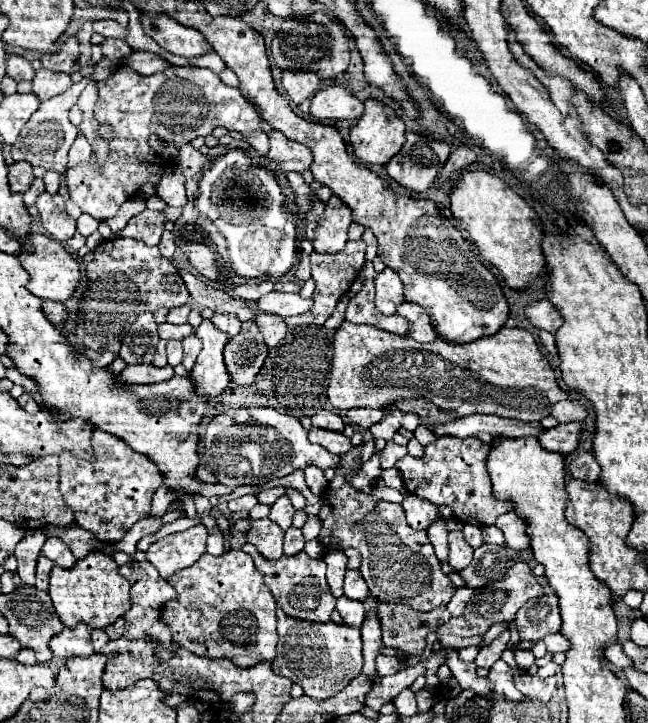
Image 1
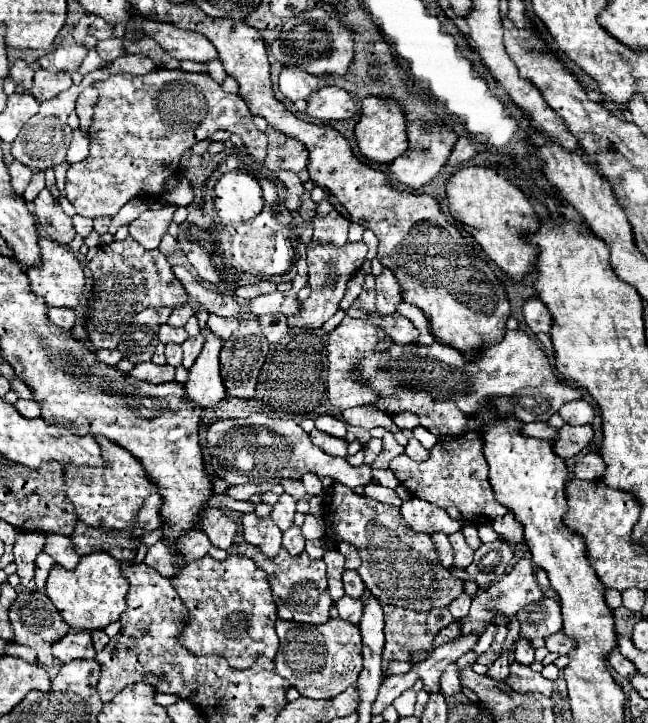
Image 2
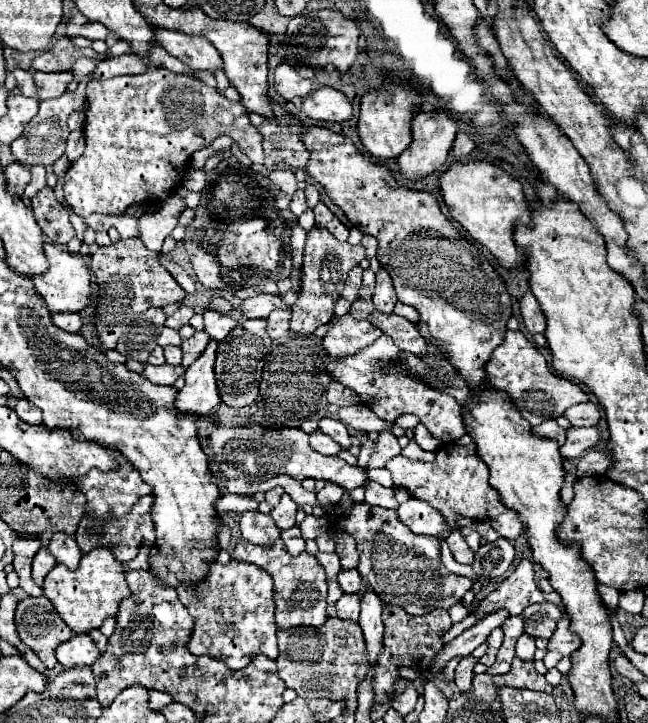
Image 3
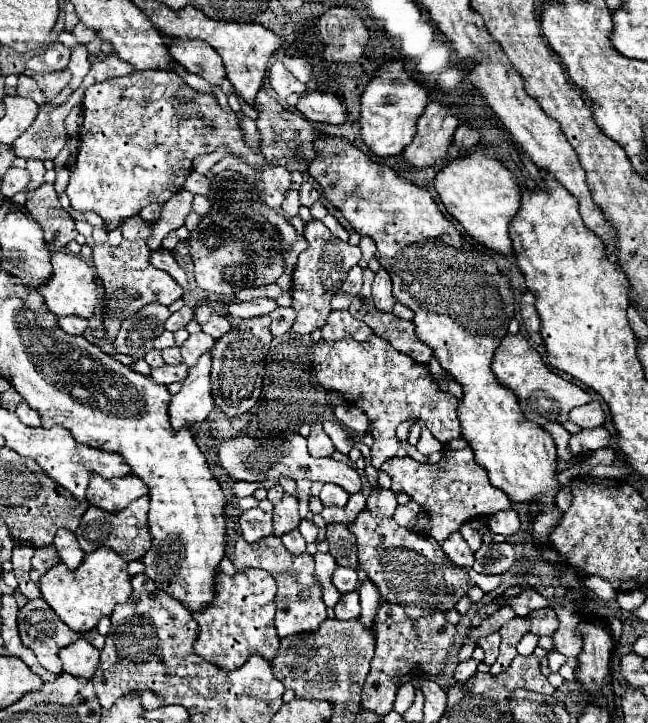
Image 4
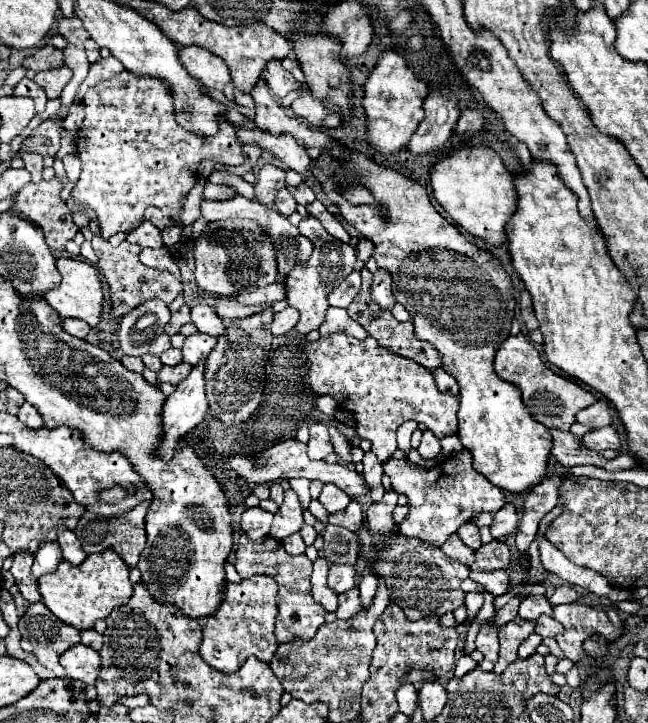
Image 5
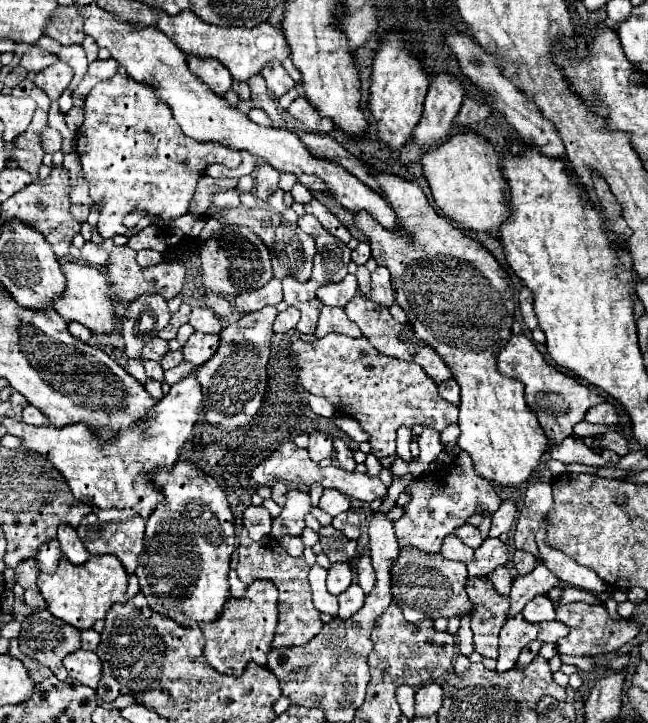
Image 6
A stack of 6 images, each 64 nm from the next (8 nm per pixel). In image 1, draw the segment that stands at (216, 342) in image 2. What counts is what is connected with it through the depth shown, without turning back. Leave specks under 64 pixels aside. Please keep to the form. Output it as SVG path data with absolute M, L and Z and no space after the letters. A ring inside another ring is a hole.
M202 320L202 324L196 330L196 336L202 340L204 346L202 352L198 354L194 368L190 370L190 380L194 384L196 394L212 400L220 396L230 382L222 356L228 336L220 332L210 320Z

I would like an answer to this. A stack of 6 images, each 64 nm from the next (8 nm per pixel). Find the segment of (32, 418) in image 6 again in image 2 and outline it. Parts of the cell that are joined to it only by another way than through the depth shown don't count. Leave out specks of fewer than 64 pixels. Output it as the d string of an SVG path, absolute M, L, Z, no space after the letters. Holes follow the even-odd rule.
M18 400L18 402L14 404L14 408L16 408L20 414L24 414L26 418L36 418L36 416L40 416L40 406L38 406L34 400Z

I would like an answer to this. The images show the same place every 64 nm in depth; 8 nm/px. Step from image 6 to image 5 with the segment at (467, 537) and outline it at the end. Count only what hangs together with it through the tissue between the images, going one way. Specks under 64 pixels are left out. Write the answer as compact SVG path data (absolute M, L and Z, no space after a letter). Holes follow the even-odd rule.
M472 522L462 524L462 526L458 528L456 534L458 534L458 536L462 538L462 542L464 542L468 548L472 548L472 550L478 550L478 548L482 546L482 542L480 542L480 534L478 534L478 526L474 526Z

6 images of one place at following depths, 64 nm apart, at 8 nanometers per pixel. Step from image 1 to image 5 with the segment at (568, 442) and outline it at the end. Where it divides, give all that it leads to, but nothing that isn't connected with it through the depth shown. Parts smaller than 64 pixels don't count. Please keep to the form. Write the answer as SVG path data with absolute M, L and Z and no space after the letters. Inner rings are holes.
M608 426L608 428L598 428L590 434L586 434L582 438L582 446L590 448L590 450L596 450L596 452L606 450L606 448L612 448L612 450L620 452L622 442L620 442L620 436L616 434L616 430L612 426Z

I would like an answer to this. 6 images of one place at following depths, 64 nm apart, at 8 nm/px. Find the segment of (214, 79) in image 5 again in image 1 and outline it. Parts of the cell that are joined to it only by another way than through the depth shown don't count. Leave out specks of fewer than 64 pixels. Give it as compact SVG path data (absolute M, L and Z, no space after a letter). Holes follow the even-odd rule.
M142 14L140 22L146 36L150 36L164 50L176 56L198 58L206 52L212 52L212 46L204 40L204 36L198 30L186 28L164 14Z

